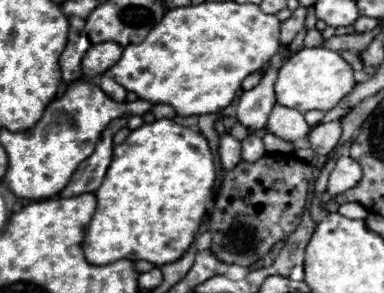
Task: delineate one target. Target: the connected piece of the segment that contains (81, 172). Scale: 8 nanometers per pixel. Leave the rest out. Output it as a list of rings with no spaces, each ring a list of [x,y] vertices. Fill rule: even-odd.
[[[106,130],[100,136],[100,142],[96,144],[96,150],[92,156],[88,156],[78,170],[72,174],[68,186],[60,192],[62,198],[70,198],[70,196],[78,196],[84,192],[96,192],[104,180],[104,174],[112,162],[112,130]]]

